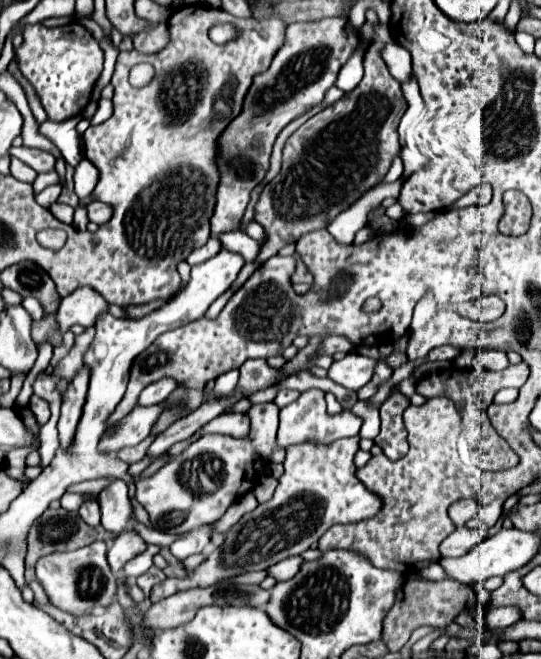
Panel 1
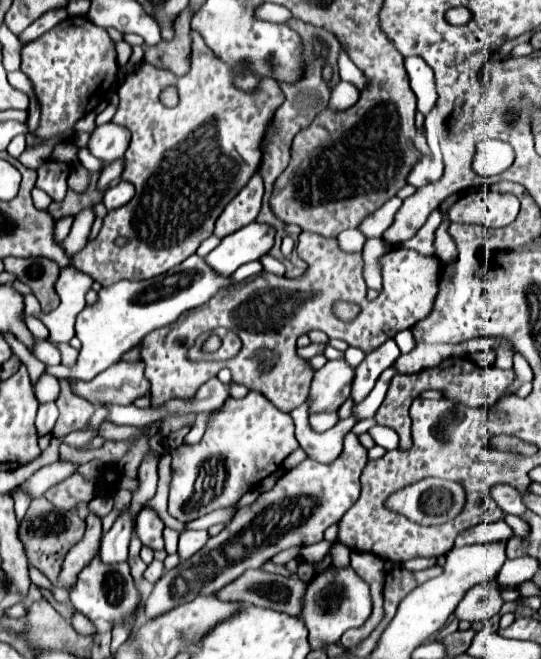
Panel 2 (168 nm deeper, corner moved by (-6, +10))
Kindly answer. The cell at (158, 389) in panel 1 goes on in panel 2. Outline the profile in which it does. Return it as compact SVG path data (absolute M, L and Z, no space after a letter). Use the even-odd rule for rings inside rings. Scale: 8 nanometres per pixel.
M114 364L90 382L72 384L72 392L90 400L92 404L134 404L140 396L150 392L144 376L144 364Z

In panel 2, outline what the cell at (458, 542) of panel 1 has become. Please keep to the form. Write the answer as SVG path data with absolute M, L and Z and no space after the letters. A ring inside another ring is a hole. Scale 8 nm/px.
M486 522L472 526L456 536L454 546L468 546L468 544L484 544L484 542L506 542L512 536L512 528L504 522Z

